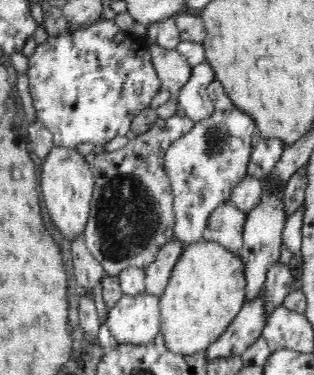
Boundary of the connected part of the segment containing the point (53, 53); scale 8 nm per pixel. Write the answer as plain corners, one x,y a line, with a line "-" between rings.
113,19
95,22
83,30
67,30
59,36
49,36
47,42
37,45
28,58
28,86
37,119
53,133
54,144
105,144
112,138
125,136
135,116
150,107
151,100
162,89
151,59
145,41
131,38

